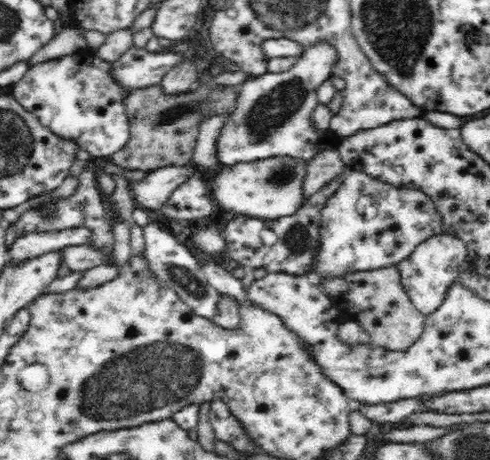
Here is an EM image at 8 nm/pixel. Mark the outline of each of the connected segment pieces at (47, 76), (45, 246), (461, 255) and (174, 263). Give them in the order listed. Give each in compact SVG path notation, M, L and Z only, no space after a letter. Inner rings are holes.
M94 51L76 53L52 61L34 64L26 72L25 78L12 87L11 94L53 134L76 141L80 150L85 150L97 159L107 159L128 142L130 122L123 102L130 91L124 91L112 79L112 64L98 59Z
M86 227L64 231L29 232L9 246L9 258L13 264L18 264L42 256L46 252L62 250L66 246L86 245L90 240L90 234Z
M442 233L431 236L418 244L410 256L396 264L399 282L402 283L404 291L414 303L414 306L427 316L434 312L446 298L449 286L458 279L460 266L467 260L466 243L454 235Z
M154 223L143 228L145 257L148 268L162 286L173 290L198 316L211 320L217 312L221 294L207 281L202 266L185 245L178 242L172 232L166 232Z

